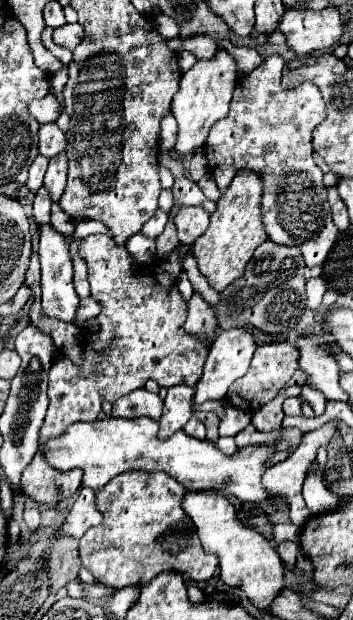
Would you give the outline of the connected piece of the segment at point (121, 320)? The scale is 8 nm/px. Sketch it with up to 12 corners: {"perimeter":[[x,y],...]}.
{"perimeter":[[80,239],[100,331],[50,369],[40,443],[102,399],[196,385],[206,345],[162,265]]}

